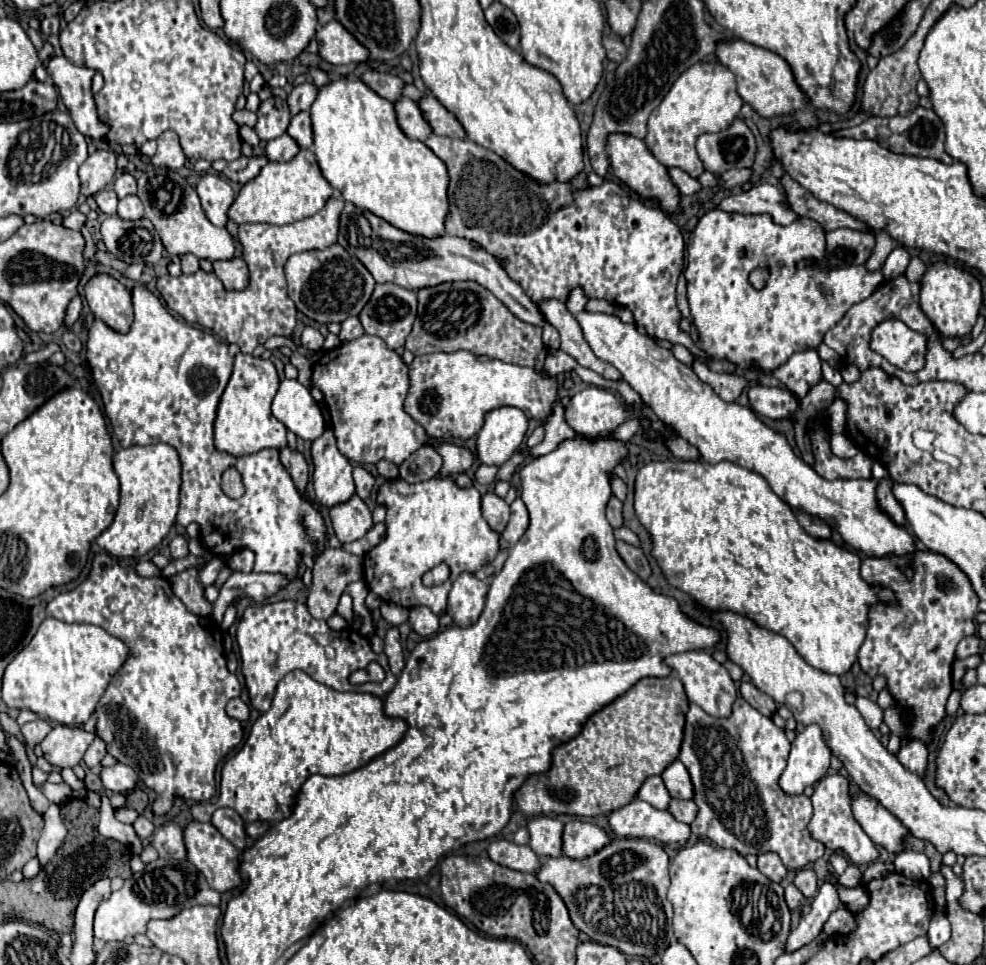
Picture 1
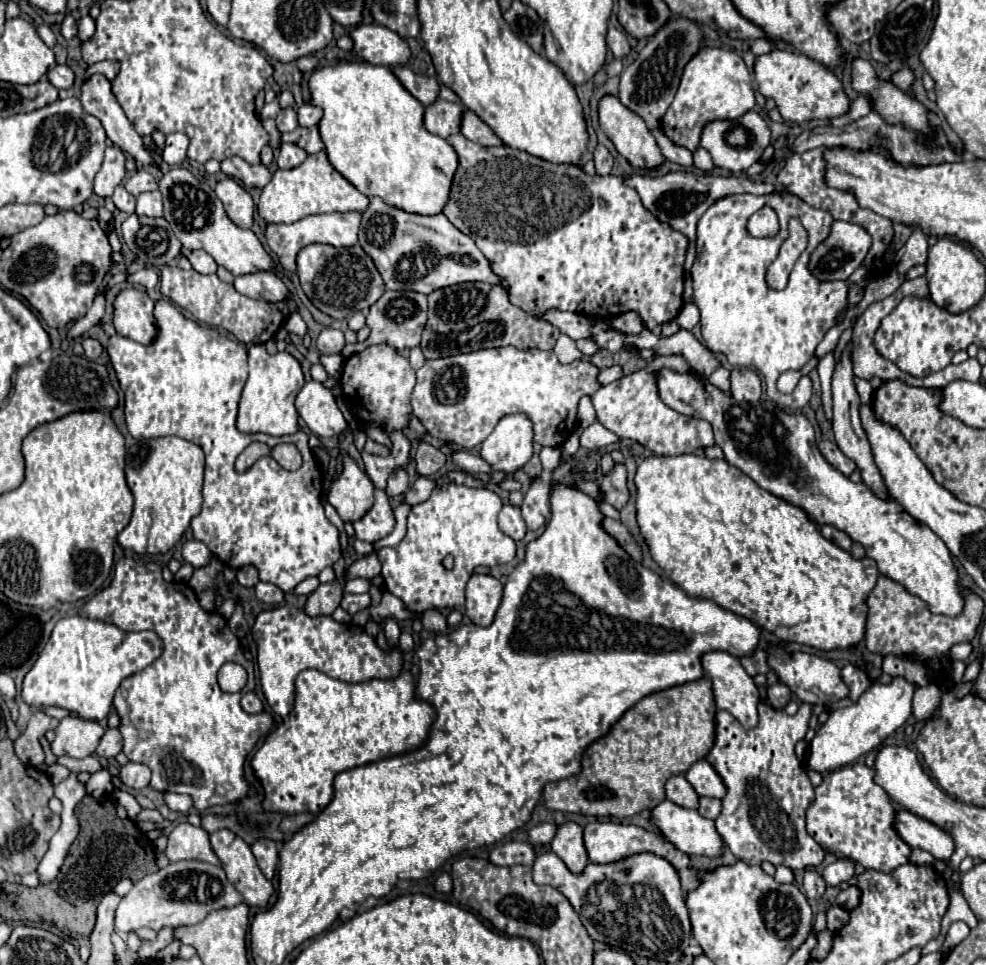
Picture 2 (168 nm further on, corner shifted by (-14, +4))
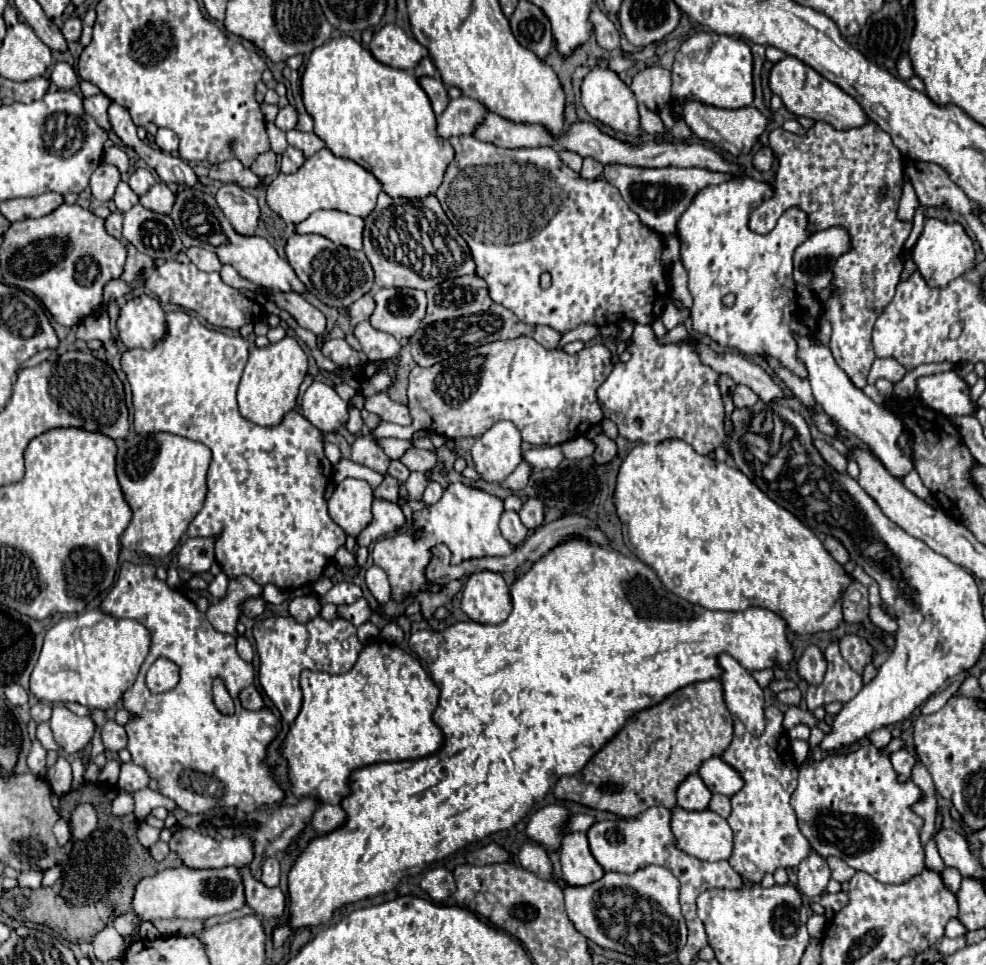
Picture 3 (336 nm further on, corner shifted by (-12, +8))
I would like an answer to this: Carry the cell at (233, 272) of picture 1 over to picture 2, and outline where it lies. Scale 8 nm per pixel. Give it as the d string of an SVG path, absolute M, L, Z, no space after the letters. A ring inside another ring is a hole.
M258 272L258 274L248 274L248 276L238 276L234 280L234 288L256 300L266 300L266 302L284 302L288 298L288 288L286 284L272 272Z

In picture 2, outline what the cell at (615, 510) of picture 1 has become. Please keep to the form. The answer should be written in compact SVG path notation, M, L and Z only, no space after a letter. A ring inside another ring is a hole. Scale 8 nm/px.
M616 462L614 468L608 474L604 474L600 488L602 488L604 500L608 504L612 504L616 510L620 510L630 498L628 488L626 488L626 468L624 468L624 464Z

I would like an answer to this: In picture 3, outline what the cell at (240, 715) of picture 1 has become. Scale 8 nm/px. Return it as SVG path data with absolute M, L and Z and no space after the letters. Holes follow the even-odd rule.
M248 686L248 688L244 688L240 692L240 702L242 702L242 706L246 710L260 710L264 706L262 696L260 696L260 692L254 686Z

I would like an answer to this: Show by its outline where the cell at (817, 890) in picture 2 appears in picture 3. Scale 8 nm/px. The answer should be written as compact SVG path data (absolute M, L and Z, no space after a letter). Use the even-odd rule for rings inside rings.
M810 852L798 866L798 890L810 898L820 896L830 880L830 868L822 856Z

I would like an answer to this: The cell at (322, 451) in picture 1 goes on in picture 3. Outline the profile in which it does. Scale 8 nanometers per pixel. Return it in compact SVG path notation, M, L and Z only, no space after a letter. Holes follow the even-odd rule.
M342 480L328 500L330 518L350 536L358 536L360 530L372 520L372 488L364 480Z

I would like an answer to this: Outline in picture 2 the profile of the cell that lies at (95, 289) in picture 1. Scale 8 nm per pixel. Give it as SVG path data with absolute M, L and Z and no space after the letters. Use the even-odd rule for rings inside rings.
M128 288L120 292L114 302L114 328L120 336L126 336L140 344L150 344L156 338L154 300L140 290Z

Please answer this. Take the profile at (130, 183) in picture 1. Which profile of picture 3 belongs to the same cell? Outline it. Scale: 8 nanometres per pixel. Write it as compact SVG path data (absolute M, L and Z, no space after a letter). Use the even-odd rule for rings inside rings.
M138 168L138 170L130 176L128 184L130 184L130 188L132 188L138 196L142 196L150 186L156 184L156 176L154 176L148 168Z

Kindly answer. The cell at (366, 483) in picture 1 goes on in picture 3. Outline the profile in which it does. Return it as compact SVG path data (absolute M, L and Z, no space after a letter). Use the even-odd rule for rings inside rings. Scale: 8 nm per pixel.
M414 444L402 454L402 458L398 458L410 472L426 472L430 468L434 468L438 464L434 452L428 450L418 450Z

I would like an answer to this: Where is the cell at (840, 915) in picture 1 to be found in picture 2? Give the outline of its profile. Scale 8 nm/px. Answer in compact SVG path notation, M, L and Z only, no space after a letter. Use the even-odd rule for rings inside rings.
M830 906L826 910L826 918L828 918L828 930L838 932L848 922L848 912L840 906Z

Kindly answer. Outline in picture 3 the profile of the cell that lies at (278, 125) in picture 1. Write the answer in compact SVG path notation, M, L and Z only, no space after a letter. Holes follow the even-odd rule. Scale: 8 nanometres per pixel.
M292 106L280 108L280 112L278 112L278 116L276 116L276 126L278 126L280 130L288 132L288 130L292 130L292 128L296 126L296 122L298 122L298 112L296 112Z

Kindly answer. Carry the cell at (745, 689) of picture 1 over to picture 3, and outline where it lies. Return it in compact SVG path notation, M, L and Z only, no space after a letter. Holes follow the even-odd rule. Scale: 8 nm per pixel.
M792 688L792 690L782 690L778 694L778 702L790 706L790 704L798 704L800 702L800 690L798 688Z

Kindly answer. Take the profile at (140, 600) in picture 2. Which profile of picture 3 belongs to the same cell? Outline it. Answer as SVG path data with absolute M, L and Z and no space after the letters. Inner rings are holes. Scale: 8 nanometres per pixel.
M122 562L118 570L118 578L108 592L108 596L102 600L100 610L114 616L114 618L134 618L142 622L150 634L152 634L152 648L148 658L144 660L140 674L130 690L124 692L122 702L124 710L134 714L126 722L126 734L128 734L128 752L132 754L132 762L140 764L150 778L154 778L160 786L160 794L172 798L182 810L188 814L202 814L208 812L214 804L220 806L236 806L246 812L252 812L260 804L276 804L284 798L284 792L278 788L278 784L272 780L270 770L264 766L266 758L266 746L270 740L276 738L280 730L280 720L272 714L270 708L262 708L258 712L248 712L240 706L238 694L244 686L250 686L254 682L254 668L252 664L244 662L236 652L236 638L230 634L222 634L214 630L214 626L206 620L206 614L202 614L192 600L182 590L170 588L166 582L156 578L156 566L154 564L132 564ZM156 658L168 658L180 668L180 682L176 688L154 694L148 690L144 678L146 670ZM222 678L226 690L230 692L234 700L234 714L222 714L212 698L212 686L214 680Z

